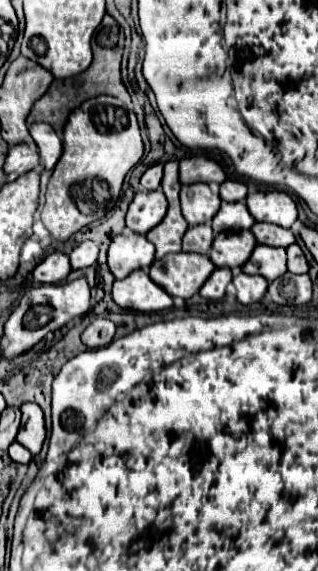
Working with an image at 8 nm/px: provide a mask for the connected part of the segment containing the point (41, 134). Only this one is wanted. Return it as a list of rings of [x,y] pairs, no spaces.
[[[33,123],[31,137],[35,139],[35,143],[39,147],[39,155],[41,155],[45,169],[51,171],[63,153],[63,143],[61,143],[59,135],[55,133],[55,129],[49,123]]]

